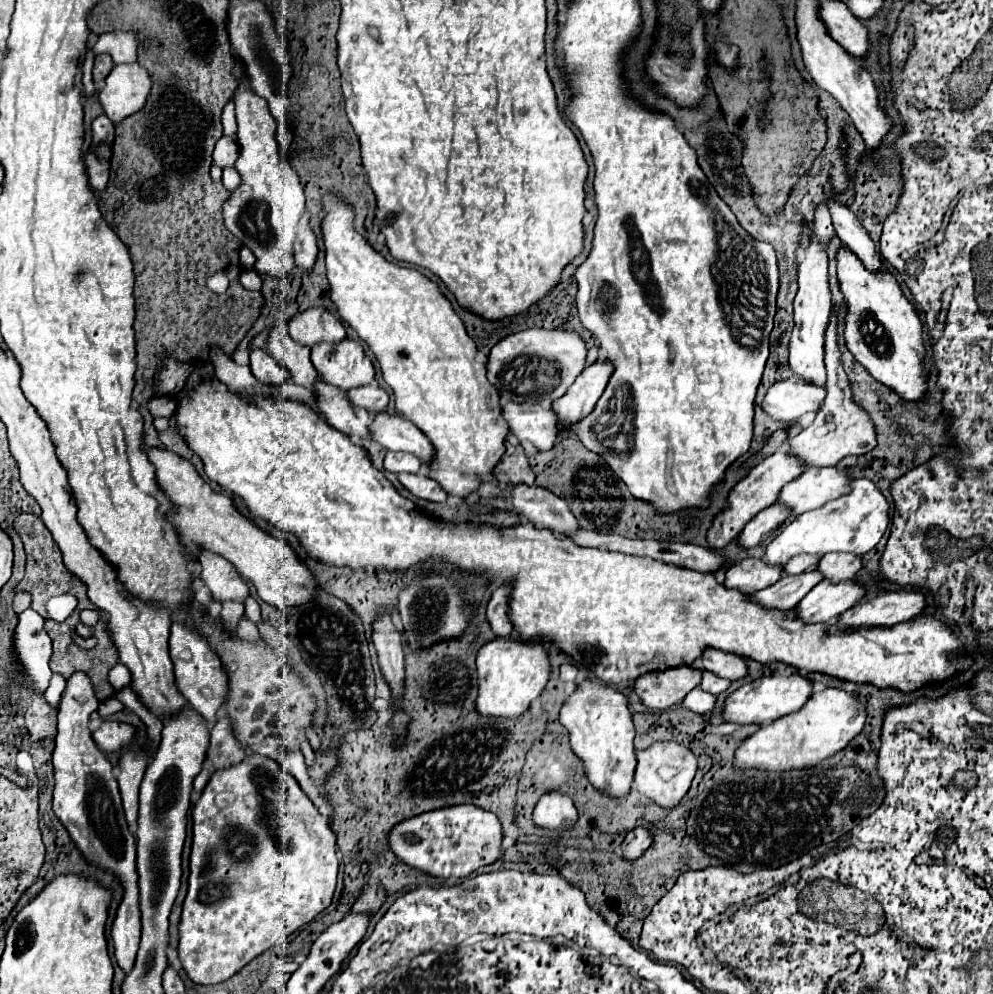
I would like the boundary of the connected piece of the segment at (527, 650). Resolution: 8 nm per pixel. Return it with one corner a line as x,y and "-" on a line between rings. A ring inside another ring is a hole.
495,638
477,652
477,676
477,712
493,718
517,718
543,692
549,680
547,650
541,644
521,644
509,638

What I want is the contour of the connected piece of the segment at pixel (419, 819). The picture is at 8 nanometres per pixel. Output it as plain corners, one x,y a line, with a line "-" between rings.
475,804
437,808
395,824
389,832
389,848
403,864
429,876
467,878
477,868
487,866
501,856
501,822
493,812
477,808

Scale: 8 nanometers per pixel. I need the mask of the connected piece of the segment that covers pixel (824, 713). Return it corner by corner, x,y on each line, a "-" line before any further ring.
825,688
815,692
801,710
765,724
755,734
747,736
735,750
733,770
789,772
813,768
825,762
827,758
841,752
863,730
867,712
863,714
859,706
861,704
853,698
853,694
841,688

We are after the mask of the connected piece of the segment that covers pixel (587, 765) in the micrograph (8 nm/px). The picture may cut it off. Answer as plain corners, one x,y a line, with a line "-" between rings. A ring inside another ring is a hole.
585,680
577,686
575,694
565,700
559,722
567,728
571,748
583,764
591,786
609,798
627,796
635,774
635,726
627,710
627,696
603,682

